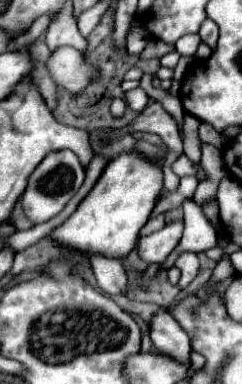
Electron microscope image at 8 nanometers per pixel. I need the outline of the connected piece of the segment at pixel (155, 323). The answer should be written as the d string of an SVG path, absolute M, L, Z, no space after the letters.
M159 310L149 320L149 332L157 350L161 350L163 354L171 354L171 358L177 358L181 362L187 362L191 352L191 338L185 334L185 330L169 310Z

